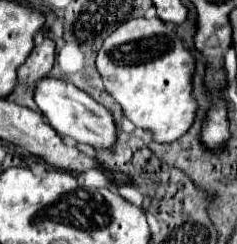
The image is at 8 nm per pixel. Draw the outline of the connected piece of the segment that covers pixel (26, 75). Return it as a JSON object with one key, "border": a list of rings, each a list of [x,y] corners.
{"border":[[[44,37],[44,41],[32,49],[26,63],[18,69],[18,81],[36,83],[44,79],[50,73],[54,59],[56,59],[56,45],[50,37]]]}

